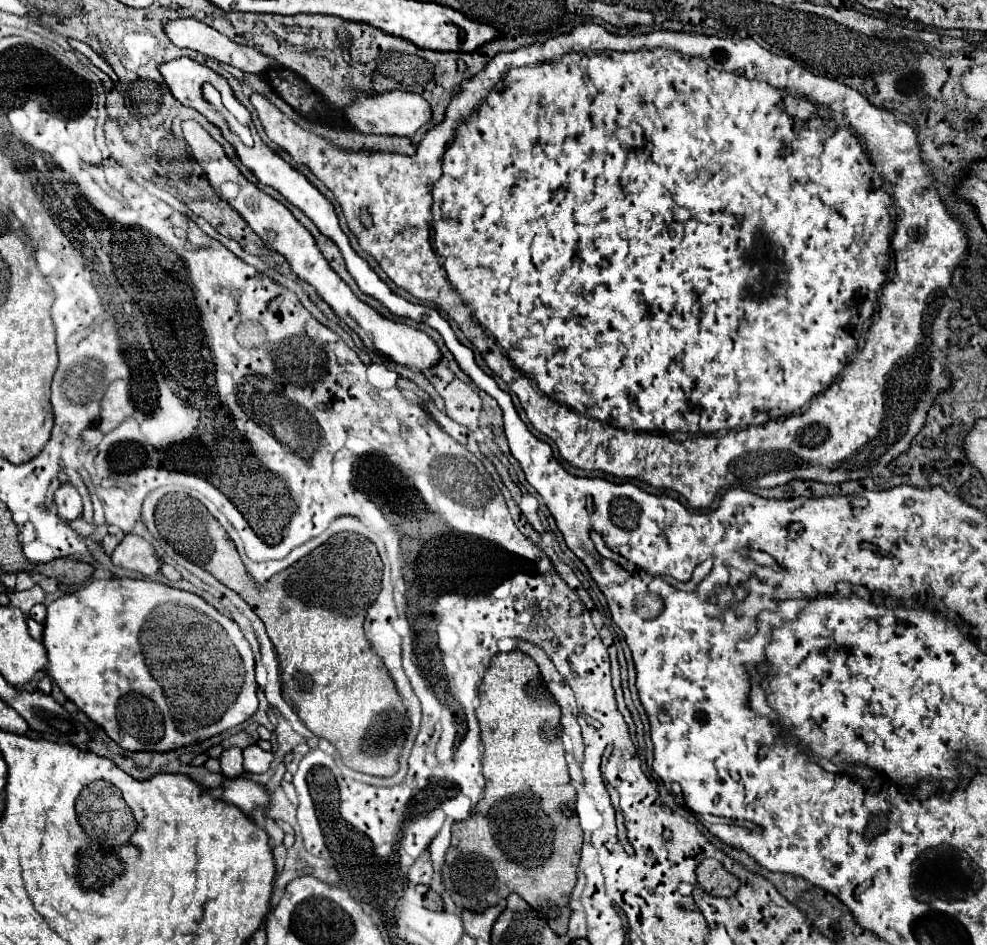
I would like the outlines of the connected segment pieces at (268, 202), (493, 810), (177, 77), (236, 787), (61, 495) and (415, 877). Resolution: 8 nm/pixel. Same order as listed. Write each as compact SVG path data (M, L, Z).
M191 119L183 121L181 127L183 127L185 141L189 143L189 147L193 151L195 161L205 169L207 179L213 185L213 189L219 193L219 197L223 201L227 201L249 223L249 227L263 239L267 249L281 253L289 261L291 269L301 279L305 279L307 283L311 283L317 289L317 293L329 303L329 307L341 317L341 321L345 321L363 339L363 343L369 351L383 355L387 361L393 361L397 365L411 367L415 371L425 371L429 367L435 367L441 361L441 351L429 335L425 335L423 331L417 331L405 323L397 323L387 317L381 317L373 307L369 307L367 303L357 299L353 295L353 291L347 287L347 283L343 283L339 279L339 275L333 273L333 269L321 255L319 247L315 245L313 235L293 217L293 213L285 205L281 205L267 193L259 191L257 185L247 181L241 175L241 171L235 167L235 163L225 155L223 147L197 121L191 121Z
M523 651L497 653L491 659L479 685L479 701L477 719L485 745L485 795L465 821L465 829L453 829L453 841L445 859L445 867L459 867L459 907L481 913L507 899L507 895L517 893L539 913L545 911L547 923L569 923L569 897L577 883L583 831L575 811L575 787L571 785L565 749L559 739L561 709L545 687L537 663Z
M189 57L173 59L169 63L163 63L159 67L159 73L163 75L171 95L181 101L187 107L197 109L213 123L213 111L205 111L205 99L203 99L203 85L211 83L219 93L233 93L229 83L217 75L215 71L199 65L197 61Z
M227 779L223 783L223 789L223 799L237 805L247 815L255 805L259 809L265 809L269 803L269 793L265 791L265 787L249 779Z
M65 483L55 491L55 505L57 505L59 517L65 521L73 521L83 513L81 495L71 483Z
M421 855L409 869L409 881L411 883L423 883L423 885L429 885L431 883L431 875L433 875L433 865L431 865L431 859L429 855Z

